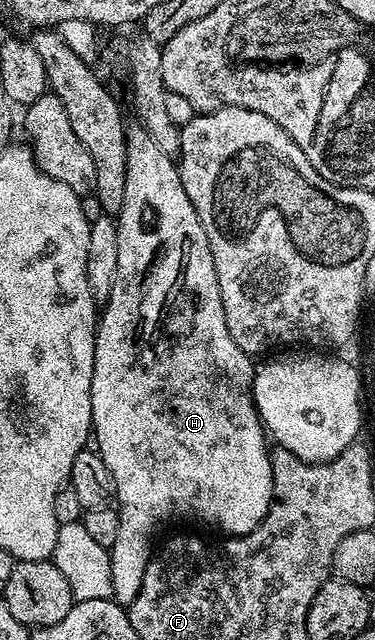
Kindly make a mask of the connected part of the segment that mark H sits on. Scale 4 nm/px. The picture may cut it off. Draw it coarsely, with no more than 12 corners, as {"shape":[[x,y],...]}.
{"shape":[[126,135],[92,433],[111,600],[264,521],[270,441],[173,154]]}

